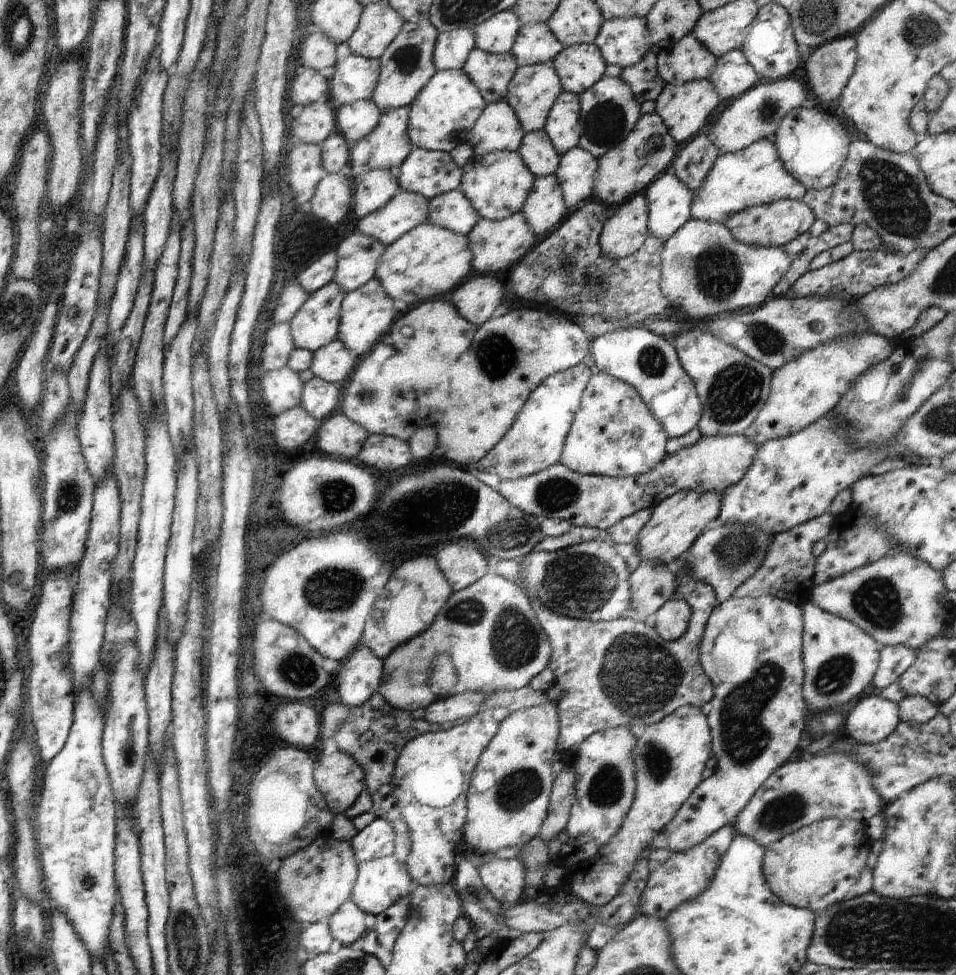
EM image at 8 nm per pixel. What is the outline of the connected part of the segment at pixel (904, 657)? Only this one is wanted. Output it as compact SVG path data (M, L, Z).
M902 645L887 646L883 647L880 656L872 684L878 690L884 690L896 683L900 675L914 664L916 652Z

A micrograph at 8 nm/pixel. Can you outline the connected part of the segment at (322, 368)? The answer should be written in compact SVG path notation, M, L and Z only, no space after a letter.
M337 338L315 350L311 370L319 379L341 386L349 378L357 363L358 358L354 352L346 348Z

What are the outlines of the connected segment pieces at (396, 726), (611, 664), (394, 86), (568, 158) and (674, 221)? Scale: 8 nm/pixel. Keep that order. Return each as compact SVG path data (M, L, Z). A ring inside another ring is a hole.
M378 692L374 693L364 704L351 707L348 718L345 724L334 731L332 738L336 741L340 751L348 753L363 768L366 790L371 794L373 802L371 812L374 812L379 818L386 819L392 825L395 834L393 855L398 862L405 863L409 857L412 841L410 840L411 830L400 818L401 811L395 806L391 786L396 759L410 739L416 738L422 733L448 730L465 723L469 718L464 717L444 725L429 723L424 719L414 719L408 711L396 708L386 702L386 699Z
M684 554L680 559L677 559L677 574L680 574L680 580L678 580L678 592L679 595L686 600L686 602L692 606L693 614L690 617L688 628L686 632L676 640L667 641L664 640L657 632L654 627L647 626L642 620L634 620L631 615L627 615L622 619L614 619L611 621L588 621L586 619L577 619L567 616L562 616L558 613L553 613L550 609L547 609L544 605L540 605L534 597L530 597L529 601L533 606L534 612L537 614L539 623L547 634L549 643L551 644L551 657L548 663L548 667L552 669L555 676L556 685L558 685L563 690L562 698L555 704L556 710L559 718L559 737L557 740L557 750L556 754L560 756L562 751L570 750L575 746L578 746L581 742L584 742L585 738L588 738L591 734L597 731L606 730L609 728L616 727L628 727L629 729L639 731L641 728L648 724L656 724L660 722L666 715L672 714L677 708L684 705L692 705L693 707L702 707L706 702L710 702L713 697L713 686L708 675L703 671L700 659L700 645L703 639L703 634L706 628L707 620L709 619L710 613L718 606L717 598L715 596L714 589L707 585L706 583L701 583L696 579L693 579L691 575L687 572L687 566L683 564L686 561L686 554Z
M428 17L405 21L400 34L388 45L379 58L380 72L371 98L382 113L409 107L426 83L434 76L437 68L433 63L433 50L439 30L434 28Z
M580 146L560 155L555 175L568 210L573 211L585 201L594 199L597 170L597 158Z
M672 171L656 177L642 193L649 206L648 236L668 239L691 220L692 191Z

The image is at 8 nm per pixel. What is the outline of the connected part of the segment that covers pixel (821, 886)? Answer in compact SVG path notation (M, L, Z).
M822 819L769 844L762 863L768 890L787 905L813 913L839 903L866 867L872 841L863 828L857 820Z

